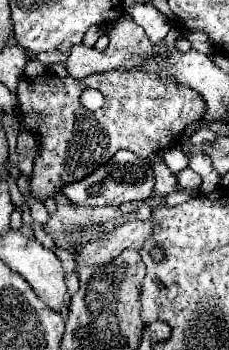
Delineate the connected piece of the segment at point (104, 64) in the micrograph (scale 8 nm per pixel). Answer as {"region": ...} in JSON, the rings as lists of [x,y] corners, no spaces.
{"region":[[[116,20],[116,22],[110,26],[110,32],[108,32],[108,34],[110,34],[110,46],[108,46],[104,52],[94,50],[94,48],[88,48],[88,46],[84,46],[84,44],[76,44],[76,48],[72,48],[72,50],[68,52],[68,62],[64,64],[68,76],[86,78],[86,76],[96,74],[96,72],[140,68],[140,66],[144,64],[144,60],[154,54],[154,44],[148,40],[144,28],[138,26],[138,24],[134,24],[132,20]]]}

